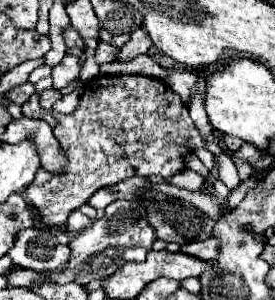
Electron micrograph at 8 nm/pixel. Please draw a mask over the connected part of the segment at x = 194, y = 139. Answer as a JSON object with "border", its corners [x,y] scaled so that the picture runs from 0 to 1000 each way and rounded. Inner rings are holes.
{"border":[[[353,253],[309,280],[287,353],[258,380],[193,380],[207,393],[193,447],[244,520],[229,600],[193,600],[193,580],[142,567],[98,627],[105,673],[171,753],[229,747],[265,693],[309,680],[375,620],[476,587],[615,593],[673,567],[673,527],[695,507],[738,493],[731,447],[658,327],[542,253]]]}

